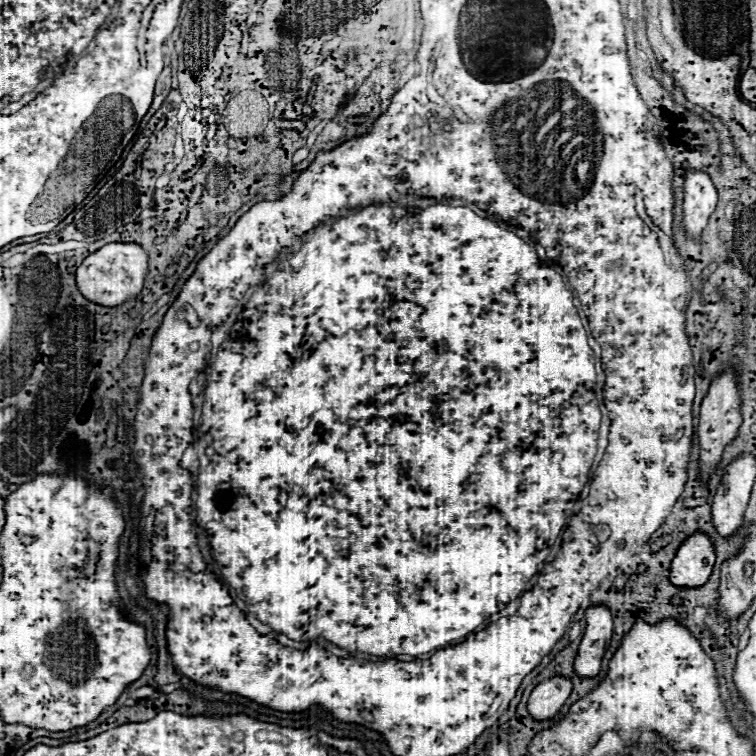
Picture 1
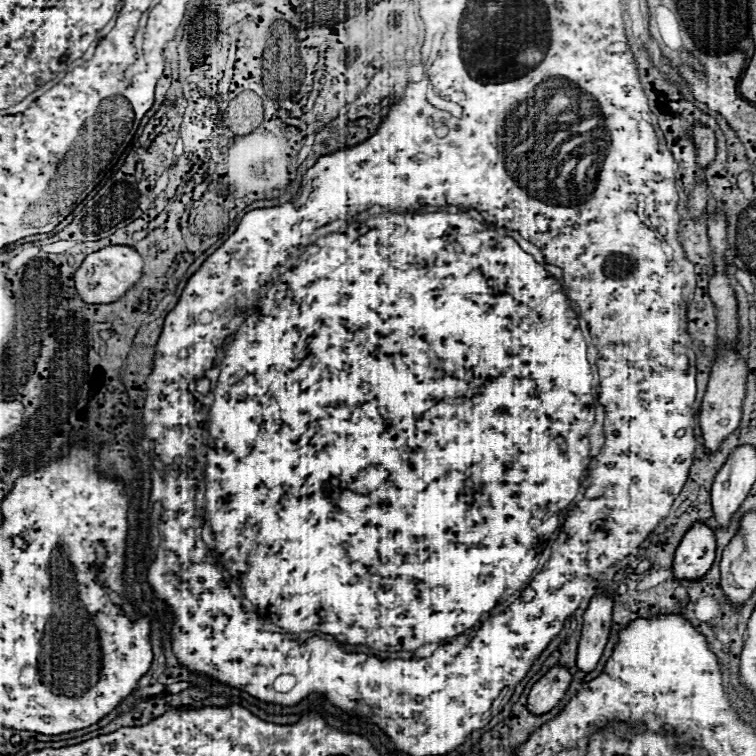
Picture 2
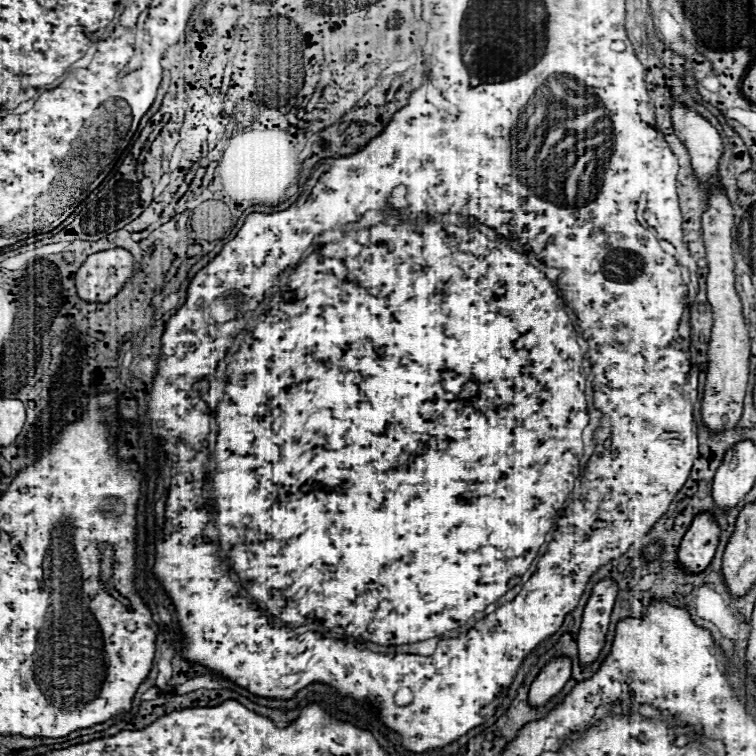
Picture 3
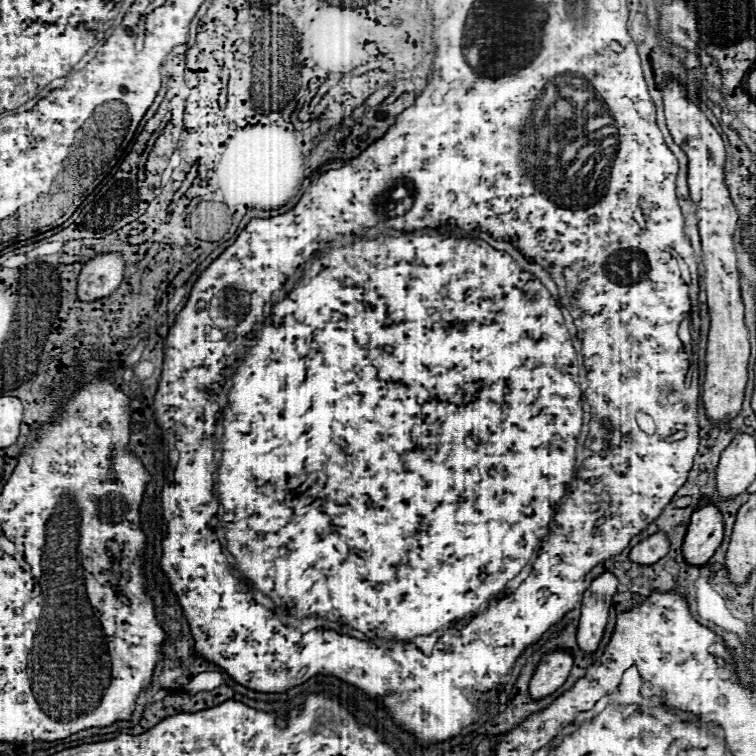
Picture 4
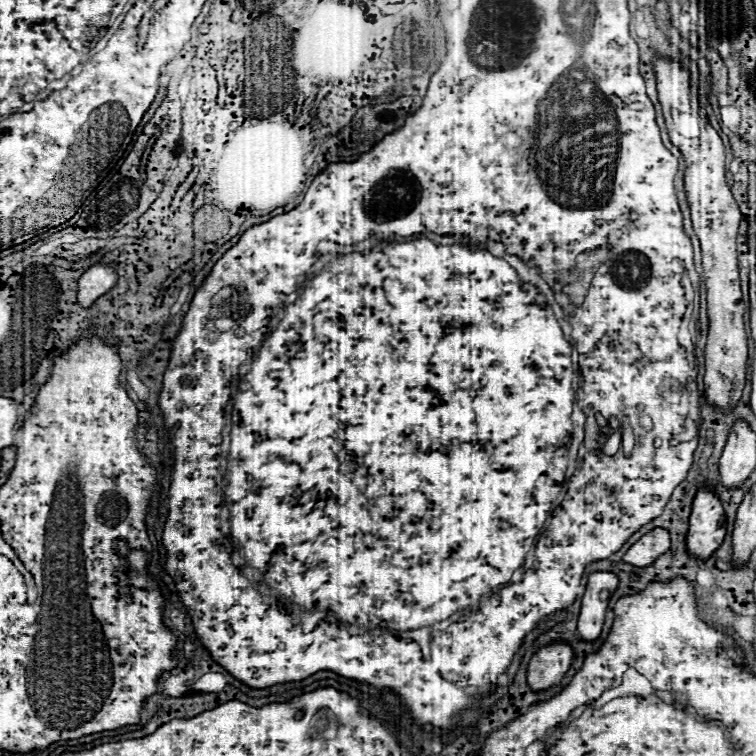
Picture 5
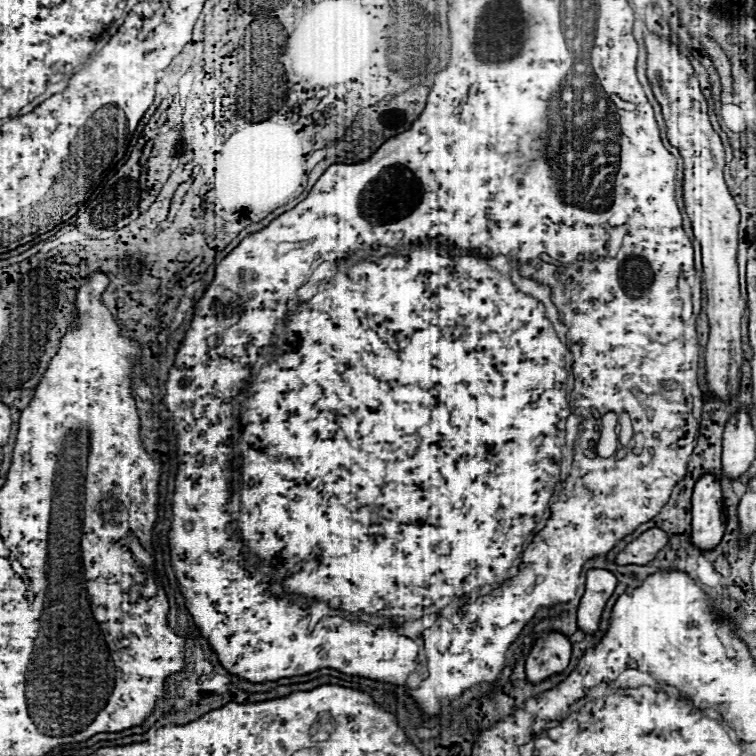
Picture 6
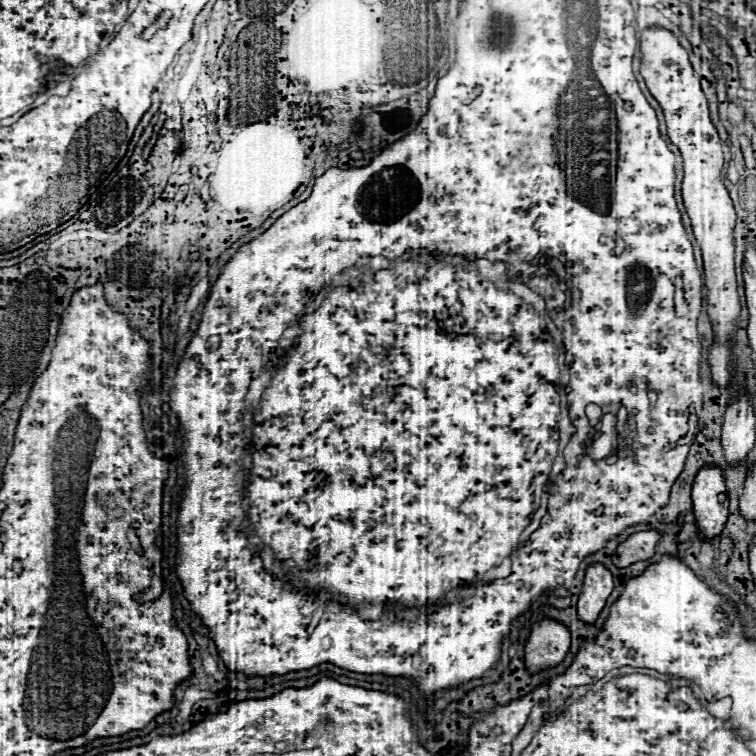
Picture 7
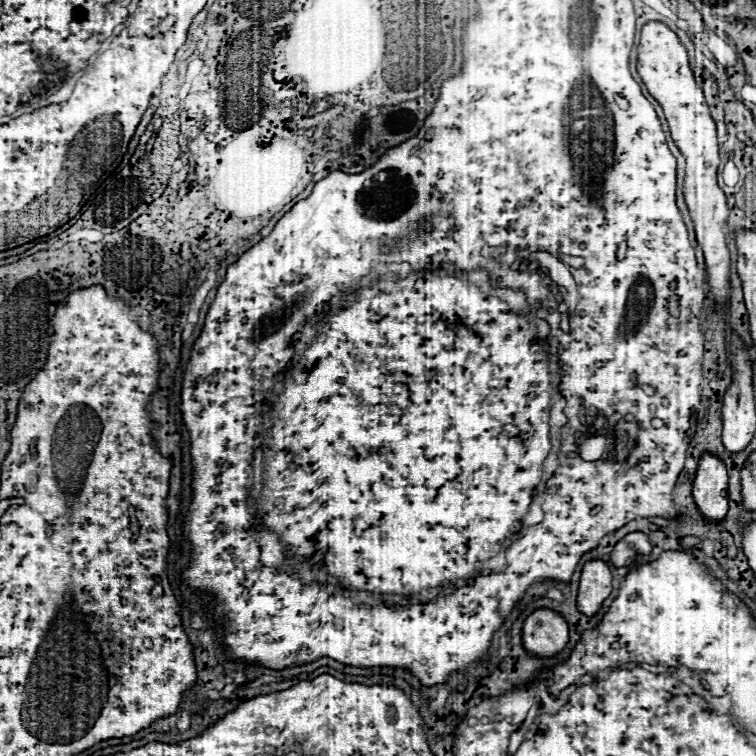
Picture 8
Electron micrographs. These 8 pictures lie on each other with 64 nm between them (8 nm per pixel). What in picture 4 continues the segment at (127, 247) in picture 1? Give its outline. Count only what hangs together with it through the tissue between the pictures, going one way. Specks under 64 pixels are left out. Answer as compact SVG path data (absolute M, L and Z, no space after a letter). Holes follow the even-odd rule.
M120 254L94 256L78 276L78 300L94 302L110 296L122 282L124 260Z

